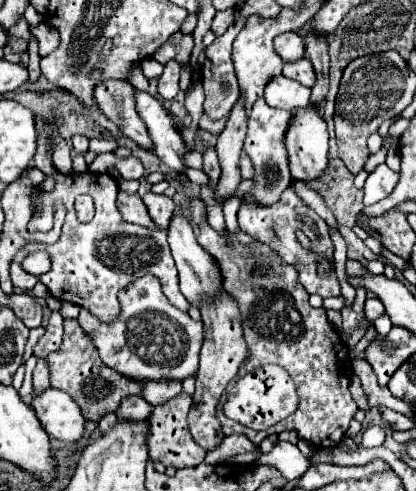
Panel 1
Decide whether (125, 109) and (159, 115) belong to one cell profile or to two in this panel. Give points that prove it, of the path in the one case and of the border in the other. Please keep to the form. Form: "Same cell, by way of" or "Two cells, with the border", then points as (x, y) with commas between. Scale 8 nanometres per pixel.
Two cells, with the border (134, 88), (133, 96), (135, 97), (136, 113), (141, 117), (141, 120), (144, 122), (144, 127), (147, 129), (148, 139), (152, 142), (152, 151)

